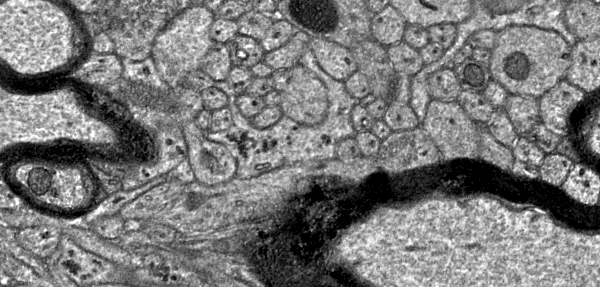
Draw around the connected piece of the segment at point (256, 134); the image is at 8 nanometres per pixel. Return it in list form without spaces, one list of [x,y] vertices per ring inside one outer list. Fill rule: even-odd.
[[[309,43],[299,58],[299,64],[312,71],[323,82],[327,90],[326,115],[319,124],[313,126],[299,124],[282,115],[272,126],[263,129],[256,128],[252,125],[251,119],[244,117],[240,112],[236,105],[237,94],[227,81],[214,80],[213,87],[223,91],[228,97],[227,107],[232,115],[232,124],[224,131],[204,131],[205,137],[210,141],[225,145],[236,159],[235,177],[248,179],[285,165],[334,159],[336,158],[337,144],[347,137],[354,137],[356,132],[351,121],[351,111],[358,100],[347,92],[344,81],[335,80],[319,66]]]

